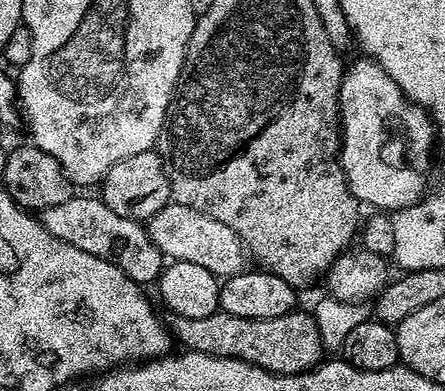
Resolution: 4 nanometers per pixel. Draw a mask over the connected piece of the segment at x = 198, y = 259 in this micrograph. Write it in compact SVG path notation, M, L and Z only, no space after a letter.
M176 202L165 204L163 210L159 210L147 221L147 231L162 257L170 261L195 262L195 266L203 266L219 278L246 271L247 253L239 234L235 234L229 226L223 226L223 222L215 222L215 218L209 214L191 210L191 206Z

